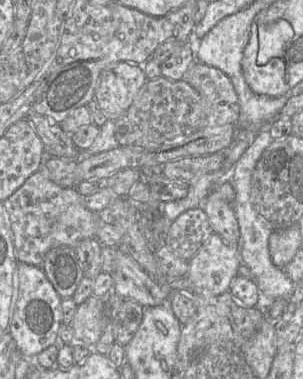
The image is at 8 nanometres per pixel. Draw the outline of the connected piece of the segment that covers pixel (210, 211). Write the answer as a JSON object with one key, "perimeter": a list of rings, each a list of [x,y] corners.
{"perimeter":[[[211,191],[201,207],[207,214],[214,233],[226,243],[238,247],[240,230],[232,204],[225,202],[218,193]]]}

